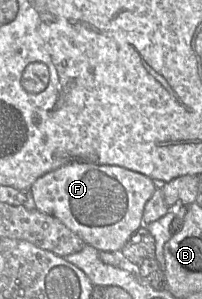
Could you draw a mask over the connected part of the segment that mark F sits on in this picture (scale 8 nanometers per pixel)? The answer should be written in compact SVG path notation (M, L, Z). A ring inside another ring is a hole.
M70 163L39 177L30 191L36 209L59 219L86 244L99 252L120 252L130 236L143 225L143 212L159 183L148 176L117 165Z

